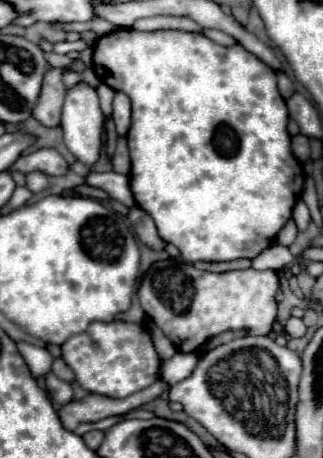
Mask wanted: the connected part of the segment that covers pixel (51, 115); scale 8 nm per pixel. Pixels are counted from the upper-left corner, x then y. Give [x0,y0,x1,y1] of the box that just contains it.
[34,68,66,128]

